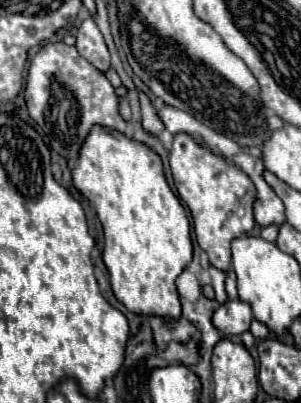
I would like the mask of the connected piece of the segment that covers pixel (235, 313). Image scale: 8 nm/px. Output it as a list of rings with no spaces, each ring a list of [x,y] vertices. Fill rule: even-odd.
[[[228,299],[212,315],[214,327],[218,331],[222,331],[224,335],[228,335],[228,337],[248,331],[250,329],[250,321],[252,321],[252,309],[250,309],[248,303],[244,303],[240,299],[236,299],[236,301]]]

